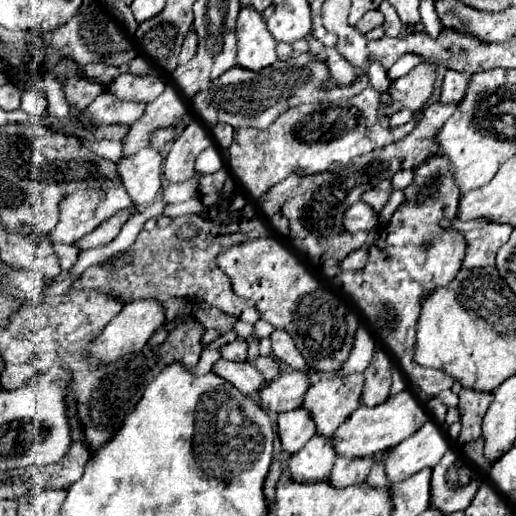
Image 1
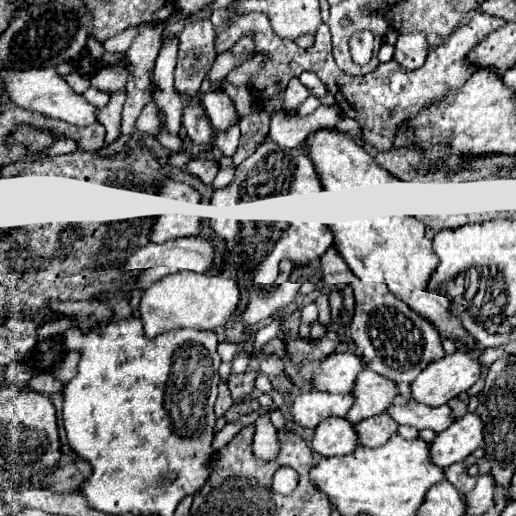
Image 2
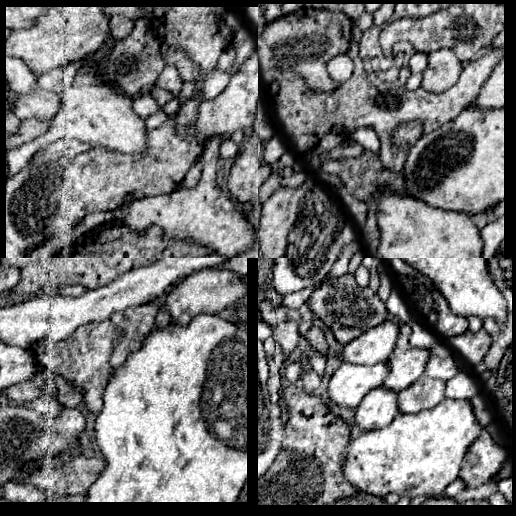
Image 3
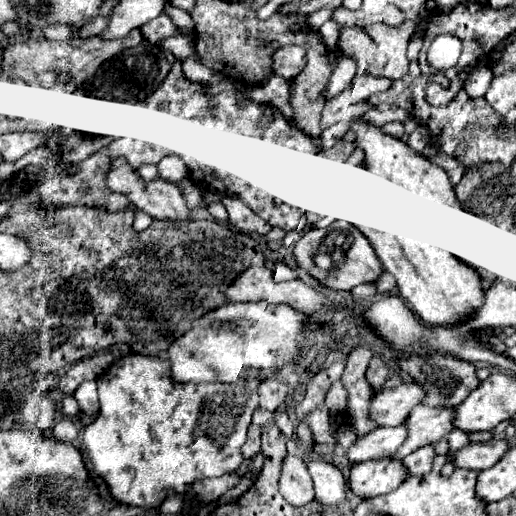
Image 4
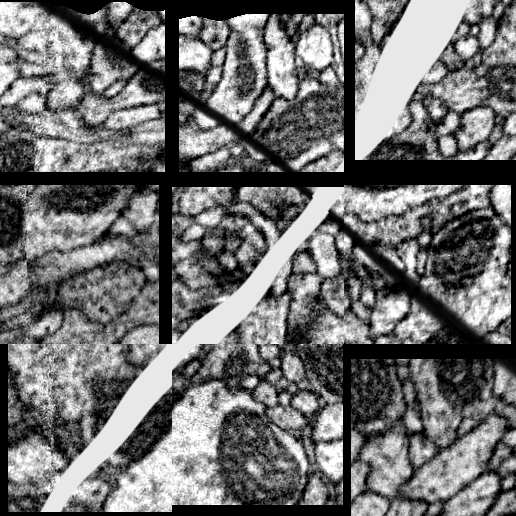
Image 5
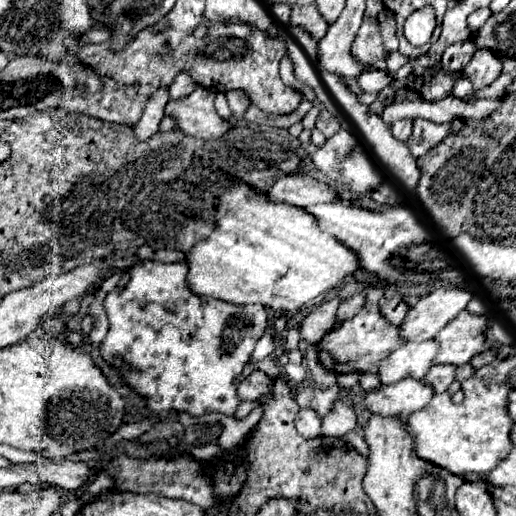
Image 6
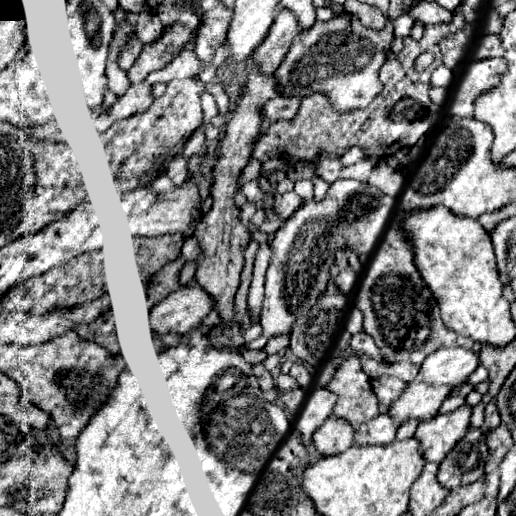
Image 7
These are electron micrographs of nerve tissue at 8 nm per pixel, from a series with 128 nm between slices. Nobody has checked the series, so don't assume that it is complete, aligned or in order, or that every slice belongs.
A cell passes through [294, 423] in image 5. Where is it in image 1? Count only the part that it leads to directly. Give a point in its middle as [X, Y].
[243, 375]

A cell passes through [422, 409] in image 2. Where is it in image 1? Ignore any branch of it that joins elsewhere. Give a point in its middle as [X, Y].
[378, 377]

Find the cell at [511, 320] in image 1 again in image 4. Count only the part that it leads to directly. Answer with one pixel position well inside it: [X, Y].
[439, 289]

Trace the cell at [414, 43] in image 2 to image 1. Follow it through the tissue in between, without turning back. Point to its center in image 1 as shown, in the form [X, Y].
[411, 92]

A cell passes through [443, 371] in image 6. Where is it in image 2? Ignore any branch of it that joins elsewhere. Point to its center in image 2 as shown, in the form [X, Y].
[374, 432]

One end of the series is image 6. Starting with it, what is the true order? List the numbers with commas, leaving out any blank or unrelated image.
6, 4, 2, 3, 7, 5, 1

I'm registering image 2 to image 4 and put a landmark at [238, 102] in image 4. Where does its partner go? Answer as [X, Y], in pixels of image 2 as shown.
[162, 50]

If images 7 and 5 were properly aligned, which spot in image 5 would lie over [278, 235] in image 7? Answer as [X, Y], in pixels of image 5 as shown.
[292, 281]

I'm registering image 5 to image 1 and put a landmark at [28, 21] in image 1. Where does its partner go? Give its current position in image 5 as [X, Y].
[41, 38]

